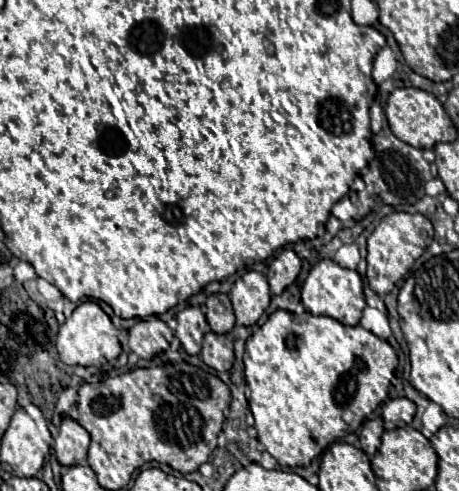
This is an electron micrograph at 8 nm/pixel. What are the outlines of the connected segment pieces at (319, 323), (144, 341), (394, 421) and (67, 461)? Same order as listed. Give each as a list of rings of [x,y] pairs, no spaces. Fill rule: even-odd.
[[[276,310],[274,314],[268,316],[268,320],[246,340],[246,352],[244,352],[244,378],[246,378],[246,384],[250,388],[250,410],[252,410],[252,416],[256,420],[254,428],[258,432],[258,440],[264,444],[266,452],[270,452],[280,466],[288,466],[288,468],[298,468],[298,466],[310,466],[310,462],[314,458],[318,458],[332,442],[348,436],[350,432],[358,430],[362,426],[362,422],[388,398],[388,386],[390,386],[390,380],[386,376],[392,376],[394,370],[398,366],[398,358],[392,350],[392,346],[384,340],[380,340],[378,336],[374,336],[372,332],[364,330],[362,326],[344,326],[340,324],[338,320],[330,318],[330,316],[314,316],[310,312],[304,312],[302,316],[296,316],[292,312],[286,312],[286,310]],[[350,410],[354,414],[354,422],[352,424],[346,424],[342,420],[344,412]]]
[[[157,316],[140,319],[128,331],[129,347],[140,358],[151,360],[169,348],[174,332]]]
[[[394,398],[388,400],[382,408],[382,418],[384,418],[384,428],[392,430],[392,428],[406,428],[408,424],[412,424],[416,412],[416,404],[408,398]]]
[[[64,418],[60,424],[60,434],[54,442],[56,460],[62,466],[86,464],[86,452],[90,446],[90,434],[72,418]]]

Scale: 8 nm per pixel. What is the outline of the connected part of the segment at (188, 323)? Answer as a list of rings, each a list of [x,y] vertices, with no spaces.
[[[188,306],[176,314],[176,320],[178,320],[176,336],[182,342],[182,348],[190,356],[200,354],[201,342],[204,334],[208,332],[206,317],[202,314],[201,309],[199,307]]]

